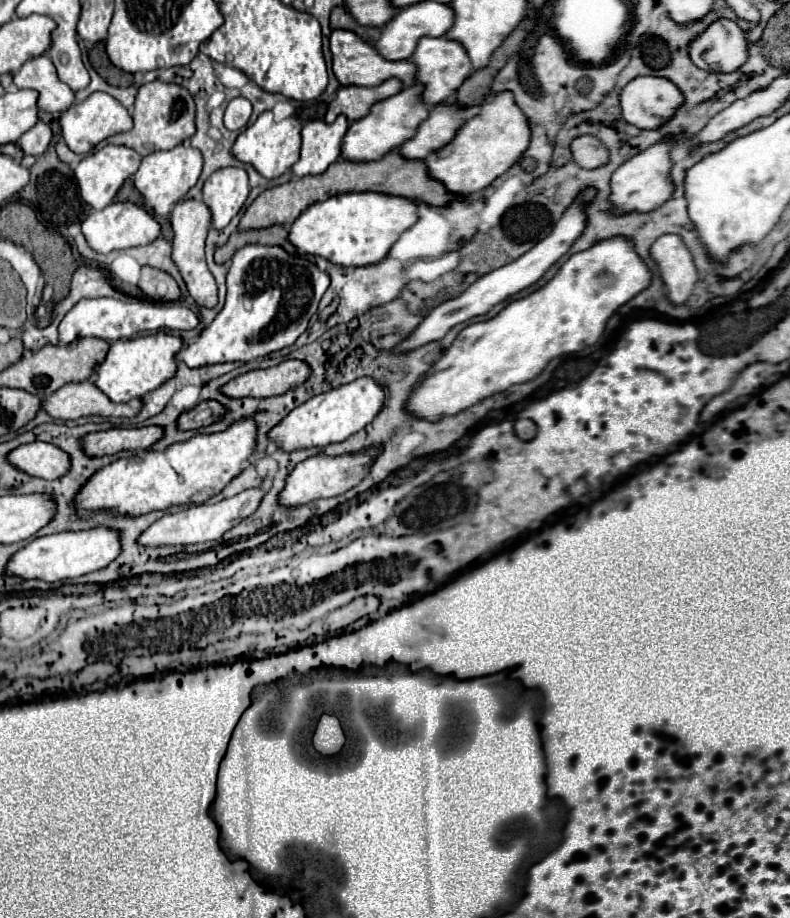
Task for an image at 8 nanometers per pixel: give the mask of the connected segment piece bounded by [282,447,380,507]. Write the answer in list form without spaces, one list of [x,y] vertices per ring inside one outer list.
[[[372,447],[368,451],[362,453],[350,453],[350,455],[342,455],[342,457],[328,457],[328,455],[318,455],[318,457],[310,457],[302,463],[298,463],[286,477],[286,485],[282,489],[282,505],[286,507],[294,507],[294,505],[306,505],[310,501],[316,499],[324,499],[324,497],[336,497],[346,493],[348,489],[352,489],[354,485],[358,485],[370,465],[372,465],[372,457],[378,453],[378,447]]]

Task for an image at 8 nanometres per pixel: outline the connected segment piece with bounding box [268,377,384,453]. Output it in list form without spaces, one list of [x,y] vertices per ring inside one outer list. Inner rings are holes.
[[[370,377],[356,379],[328,393],[316,395],[310,401],[296,407],[294,411],[290,411],[278,425],[274,425],[268,431],[268,441],[276,443],[276,447],[284,453],[310,447],[326,447],[330,443],[346,441],[374,419],[374,415],[382,409],[382,401],[384,401],[384,389],[378,383],[374,383]]]

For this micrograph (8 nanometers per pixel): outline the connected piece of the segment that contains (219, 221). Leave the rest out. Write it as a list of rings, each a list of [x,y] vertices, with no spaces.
[[[226,167],[214,171],[202,189],[204,203],[212,211],[212,225],[216,229],[226,227],[230,219],[242,209],[248,193],[248,175],[242,167]]]

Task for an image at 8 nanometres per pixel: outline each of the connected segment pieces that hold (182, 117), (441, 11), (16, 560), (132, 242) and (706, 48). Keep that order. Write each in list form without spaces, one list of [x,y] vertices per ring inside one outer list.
[[[152,81],[138,89],[136,103],[134,103],[134,127],[126,133],[114,135],[108,139],[108,143],[114,145],[126,145],[138,151],[142,157],[160,151],[160,149],[172,149],[180,145],[184,139],[192,137],[196,133],[196,105],[188,89],[174,85],[174,83],[162,83]]]
[[[422,1],[422,5],[408,5],[406,9],[398,9],[398,13],[384,25],[382,37],[376,41],[378,53],[386,57],[386,61],[402,61],[408,59],[420,37],[442,37],[454,25],[454,11],[450,5],[438,5],[438,1]]]
[[[106,527],[90,529],[90,531],[68,531],[68,533],[56,533],[56,535],[46,535],[30,541],[24,545],[20,551],[10,557],[6,563],[6,575],[8,577],[22,577],[22,579],[40,579],[46,583],[54,581],[64,581],[64,579],[74,579],[84,573],[98,571],[106,567],[114,557],[120,553],[120,543],[118,543],[118,533]]]
[[[118,201],[118,203],[110,203],[102,211],[92,211],[82,223],[82,233],[94,251],[110,253],[114,249],[130,249],[130,247],[154,243],[162,235],[162,229],[160,223],[142,205],[130,201],[124,203]]]
[[[718,19],[692,41],[690,57],[710,73],[734,73],[748,59],[746,33],[734,21]]]

